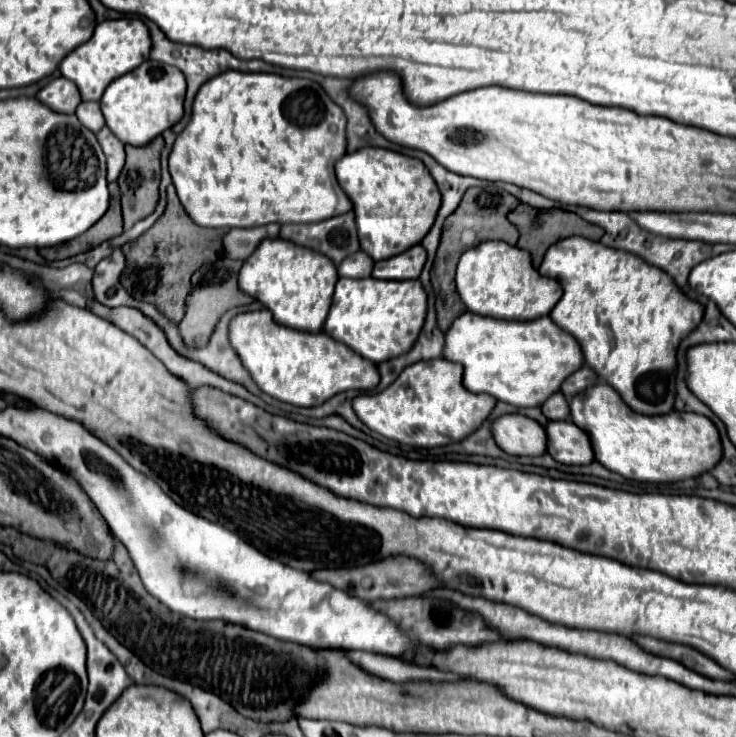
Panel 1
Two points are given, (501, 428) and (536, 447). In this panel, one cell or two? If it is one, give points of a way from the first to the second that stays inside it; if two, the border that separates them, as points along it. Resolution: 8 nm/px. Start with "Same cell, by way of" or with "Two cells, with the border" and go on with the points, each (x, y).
Same cell, by way of (504, 437), (527, 451)

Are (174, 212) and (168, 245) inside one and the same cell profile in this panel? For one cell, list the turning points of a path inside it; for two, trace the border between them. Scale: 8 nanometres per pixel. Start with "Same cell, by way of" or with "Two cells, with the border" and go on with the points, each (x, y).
Same cell, by way of (167, 229)

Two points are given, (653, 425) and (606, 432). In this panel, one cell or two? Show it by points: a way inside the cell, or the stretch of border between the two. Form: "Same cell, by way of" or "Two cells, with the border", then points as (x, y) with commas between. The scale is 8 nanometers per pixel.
Same cell, by way of (624, 424)

